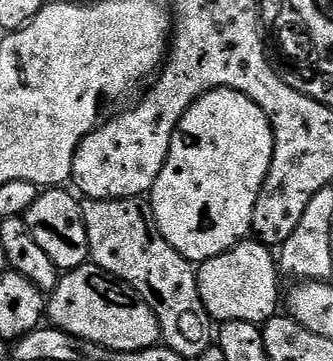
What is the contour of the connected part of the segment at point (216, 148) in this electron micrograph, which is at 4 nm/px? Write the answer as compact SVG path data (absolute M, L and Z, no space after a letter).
M212 89L210 92L201 95L186 111L186 115L182 115L182 119L172 136L166 163L162 167L162 171L158 175L150 194L150 200L152 200L152 205L150 201L150 216L158 232L166 239L166 243L170 243L170 247L174 247L174 251L178 251L188 261L199 263L210 260L214 255L222 255L228 249L232 249L245 240L252 233L254 207L260 194L260 188L263 187L266 175L272 166L275 142L276 140L272 134L272 124L268 121L268 117L258 107L258 103L254 103L246 95L242 95L233 89Z

